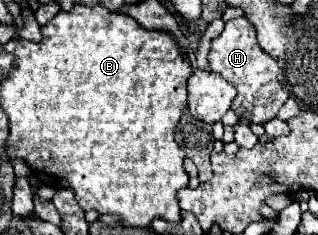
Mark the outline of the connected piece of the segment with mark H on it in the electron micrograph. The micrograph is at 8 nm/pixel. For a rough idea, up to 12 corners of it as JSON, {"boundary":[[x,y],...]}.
{"boundary":[[247,17],[211,41],[209,67],[237,89],[231,107],[251,123],[289,97],[277,59]]}

